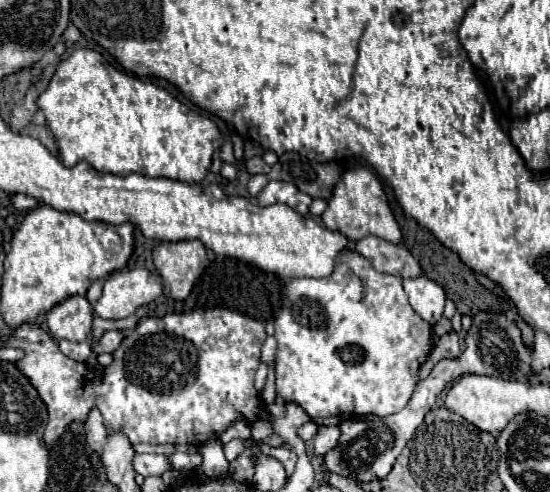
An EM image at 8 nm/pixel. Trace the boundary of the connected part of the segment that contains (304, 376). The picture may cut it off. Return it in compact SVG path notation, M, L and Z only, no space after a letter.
M343 252L339 254L335 272L329 278L299 278L299 280L291 280L285 286L285 298L283 298L283 306L277 314L275 320L275 338L277 338L277 358L275 358L275 384L277 384L277 392L285 398L291 400L295 404L299 404L309 418L315 424L323 424L323 426L337 426L347 418L355 418L355 416L369 416L369 414L377 414L377 416L389 416L395 414L399 410L403 410L403 406L409 402L413 388L417 384L417 370L419 366L425 362L425 358L431 352L431 326L427 326L427 322L423 322L419 318L419 314L415 314L415 310L411 308L411 304L407 302L407 294L401 286L401 278L399 276L391 276L391 274L381 274L375 272L371 262L367 262L361 254L357 252Z

